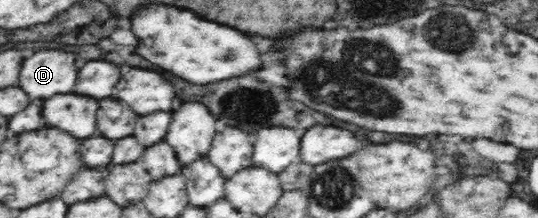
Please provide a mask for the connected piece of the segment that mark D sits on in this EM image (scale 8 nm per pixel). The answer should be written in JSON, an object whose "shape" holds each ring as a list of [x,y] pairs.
{"shape":[[[37,50],[21,64],[19,86],[31,98],[49,98],[59,92],[73,92],[77,80],[75,56],[59,50]]]}

